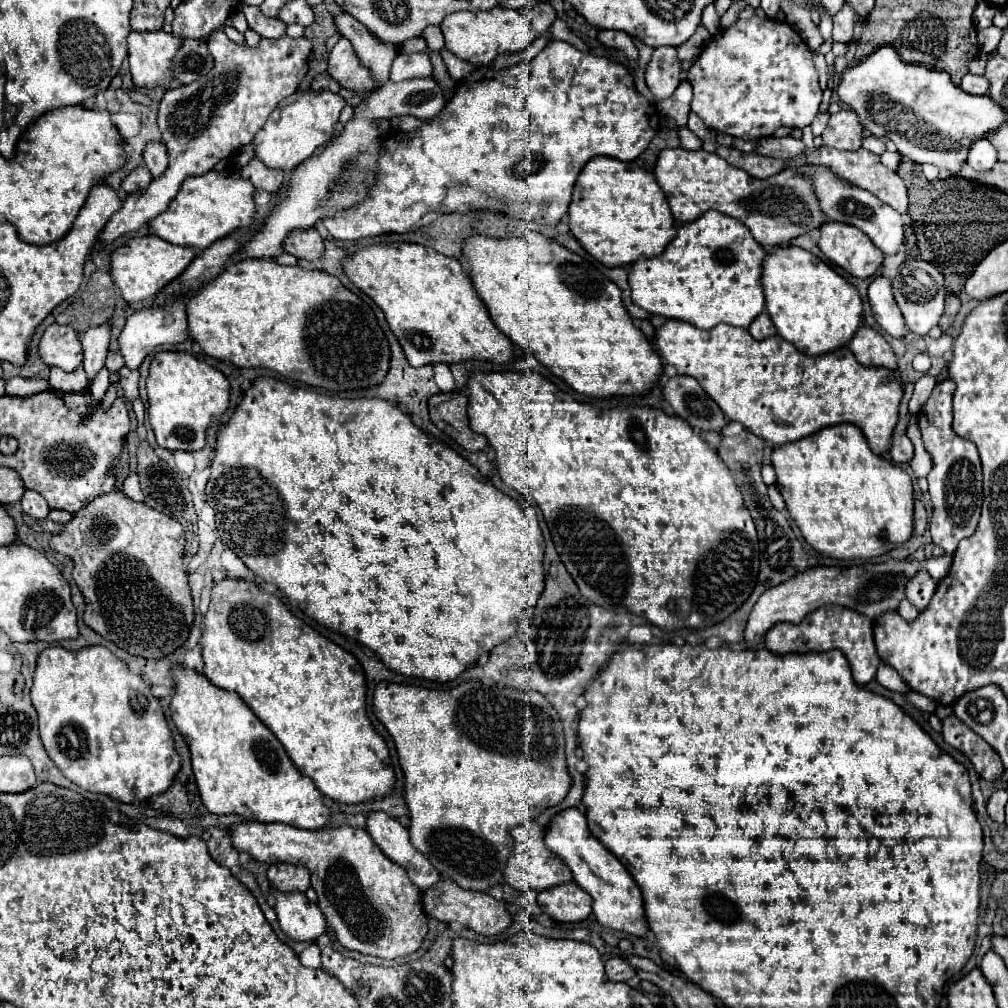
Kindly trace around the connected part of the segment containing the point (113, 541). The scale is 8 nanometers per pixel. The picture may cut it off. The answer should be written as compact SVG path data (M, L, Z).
M115 490L95 498L83 510L79 510L79 514L75 514L71 522L63 526L61 534L51 538L51 548L73 558L73 580L87 602L83 620L97 634L115 642L129 654L149 660L169 656L187 642L195 608L187 582L189 574L183 566L185 532L177 520L149 508L147 504L133 502L121 490Z

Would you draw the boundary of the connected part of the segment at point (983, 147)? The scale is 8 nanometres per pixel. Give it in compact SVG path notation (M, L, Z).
M985 138L973 142L971 150L969 150L969 158L967 158L967 164L977 170L977 172L989 172L993 170L997 162L997 150L993 148L993 144Z

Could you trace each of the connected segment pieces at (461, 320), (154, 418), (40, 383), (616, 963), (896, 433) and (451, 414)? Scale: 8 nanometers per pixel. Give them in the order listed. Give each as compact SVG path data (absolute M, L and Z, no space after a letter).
M375 244L359 250L353 256L347 256L343 260L343 268L349 280L367 296L371 296L385 312L385 318L399 344L403 346L411 366L427 366L437 362L459 364L467 360L511 364L515 360L513 344L493 324L483 300L475 292L473 282L459 260L443 256L433 248L425 248L419 244Z
M161 352L153 360L147 378L149 420L157 444L165 450L203 450L207 428L229 408L229 382L217 368L197 360L189 352Z
M11 378L5 388L9 396L31 396L49 390L49 382L43 378Z
M611 956L605 962L605 972L613 982L627 982L635 976L635 968L623 956Z
M911 412L907 418L899 418L895 430L893 430L893 436L891 436L891 448L889 448L889 454L893 458L893 462L901 464L901 462L909 462L913 458L913 444L911 440L907 438L907 426L911 422Z
M447 392L435 394L429 398L429 414L433 424L451 436L457 444L461 444L469 452L481 452L487 446L487 438L475 434L469 428L467 420L467 396L463 392Z

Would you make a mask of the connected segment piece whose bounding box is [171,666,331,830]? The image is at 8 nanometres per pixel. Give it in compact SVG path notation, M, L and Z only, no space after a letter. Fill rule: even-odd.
M175 666L175 694L171 700L171 718L177 730L183 734L191 748L193 774L197 780L197 788L201 792L203 804L211 814L239 814L247 820L259 822L285 822L295 828L319 830L327 826L331 818L331 810L323 802L323 794L317 790L313 780L303 776L291 762L283 744L275 738L275 734L245 706L245 702L235 692L223 692L213 686L205 676L195 670Z

